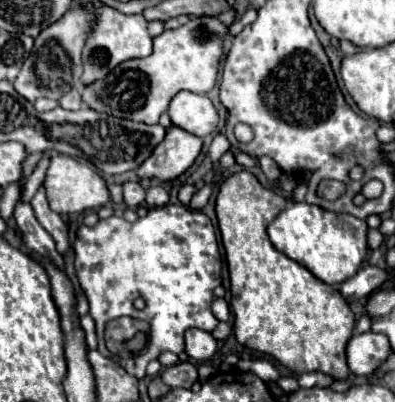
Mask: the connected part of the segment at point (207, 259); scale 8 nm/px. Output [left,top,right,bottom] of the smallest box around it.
[73,204,221,378]

